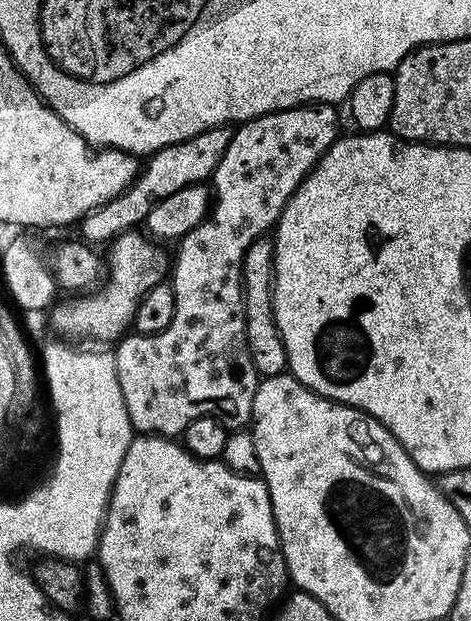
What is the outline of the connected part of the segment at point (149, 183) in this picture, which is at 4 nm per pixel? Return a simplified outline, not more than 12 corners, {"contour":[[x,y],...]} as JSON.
{"contour":[[208,128],[154,151],[133,184],[82,219],[111,243],[160,200],[213,179],[234,130]]}

